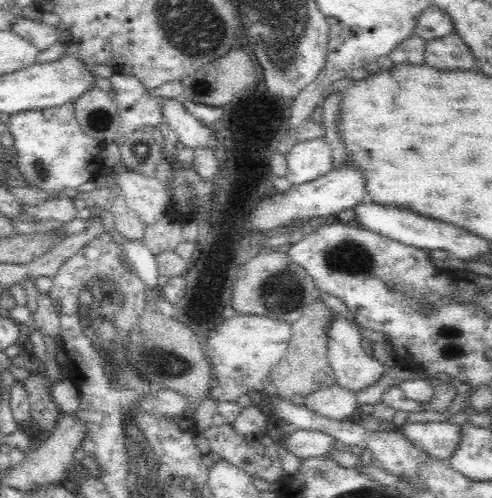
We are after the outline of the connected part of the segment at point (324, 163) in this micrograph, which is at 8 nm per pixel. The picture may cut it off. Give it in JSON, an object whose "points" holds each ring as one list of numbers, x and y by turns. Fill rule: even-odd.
{"points":[[327,137,300,141,286,152,286,178,293,185,300,185,334,169,332,164,332,147]]}

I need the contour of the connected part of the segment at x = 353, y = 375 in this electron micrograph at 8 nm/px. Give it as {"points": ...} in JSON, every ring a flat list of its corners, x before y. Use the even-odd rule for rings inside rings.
{"points":[[332,315,328,325,328,363,330,363,332,372,335,374,337,383,342,388,358,392,376,382,388,370,385,364,380,363,373,356,367,355,363,351,360,345,362,338,360,331,352,321,348,321,340,315]]}

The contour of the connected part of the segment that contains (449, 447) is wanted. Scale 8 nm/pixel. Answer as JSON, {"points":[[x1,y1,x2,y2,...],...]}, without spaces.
{"points":[[450,421,407,422,397,426,396,430,432,458,446,462,449,462,462,436,461,426]]}

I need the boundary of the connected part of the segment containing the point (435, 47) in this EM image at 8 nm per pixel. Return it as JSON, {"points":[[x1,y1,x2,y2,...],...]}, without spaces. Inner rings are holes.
{"points":[[454,31,442,38,425,40,425,65,438,70,476,70,476,57]]}

